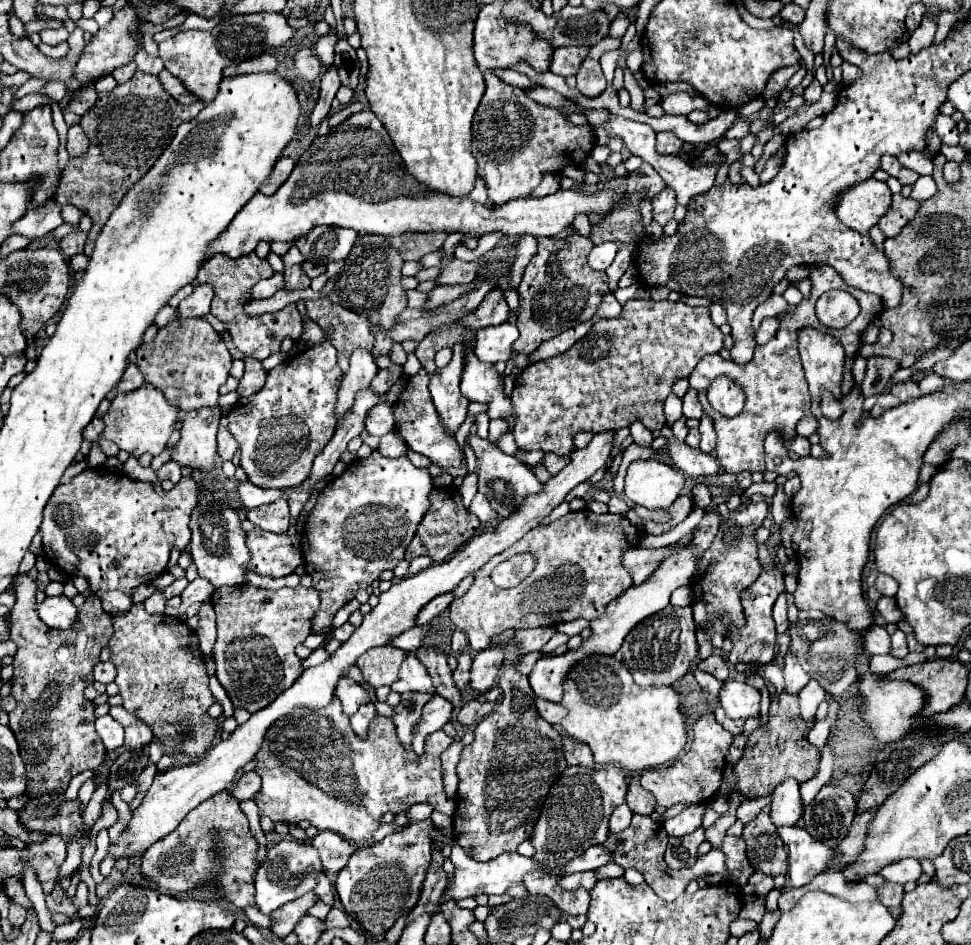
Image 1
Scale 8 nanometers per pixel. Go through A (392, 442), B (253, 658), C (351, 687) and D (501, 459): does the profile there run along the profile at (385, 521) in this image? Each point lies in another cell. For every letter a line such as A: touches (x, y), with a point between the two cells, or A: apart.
A: touches (390, 456)
B: touches (317, 607)
C: apart
D: apart

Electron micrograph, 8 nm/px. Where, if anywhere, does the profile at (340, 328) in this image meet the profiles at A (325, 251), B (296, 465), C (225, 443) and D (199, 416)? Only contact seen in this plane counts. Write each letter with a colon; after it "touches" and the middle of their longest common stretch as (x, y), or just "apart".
A: apart
B: touches (337, 356)
C: apart
D: apart

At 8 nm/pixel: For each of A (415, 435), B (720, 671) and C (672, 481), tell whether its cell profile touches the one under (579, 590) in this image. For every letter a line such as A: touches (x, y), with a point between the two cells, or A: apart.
A: apart
B: apart
C: touches (674, 500)

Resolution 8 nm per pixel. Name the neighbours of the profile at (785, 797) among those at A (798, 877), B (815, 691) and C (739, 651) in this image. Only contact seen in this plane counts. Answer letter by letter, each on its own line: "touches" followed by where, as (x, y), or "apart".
A: touches (785, 825)
B: apart
C: apart

